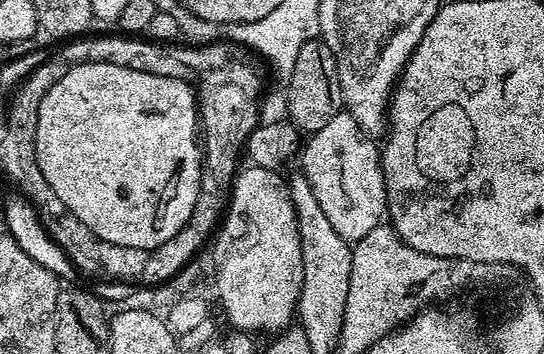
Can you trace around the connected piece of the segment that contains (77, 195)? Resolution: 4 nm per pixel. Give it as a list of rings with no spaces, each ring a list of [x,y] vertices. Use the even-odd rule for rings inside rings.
[[[93,61],[87,64],[72,64],[68,73],[63,78],[58,79],[49,92],[41,101],[40,110],[37,112],[37,128],[36,128],[36,140],[35,140],[35,152],[36,152],[36,166],[41,170],[41,174],[44,175],[45,182],[53,188],[53,191],[61,202],[65,204],[69,211],[76,215],[81,222],[85,222],[86,226],[89,226],[90,230],[97,237],[104,239],[105,242],[116,243],[117,246],[133,246],[141,247],[146,250],[154,250],[161,246],[163,242],[168,242],[169,239],[173,238],[175,234],[187,222],[189,222],[190,216],[193,214],[195,205],[197,204],[198,192],[201,190],[201,180],[204,174],[204,152],[201,147],[201,129],[200,129],[200,117],[199,117],[199,106],[196,103],[196,89],[192,87],[186,79],[178,80],[175,77],[162,77],[161,74],[146,73],[144,70],[135,70],[129,66],[111,65],[101,61]]]

